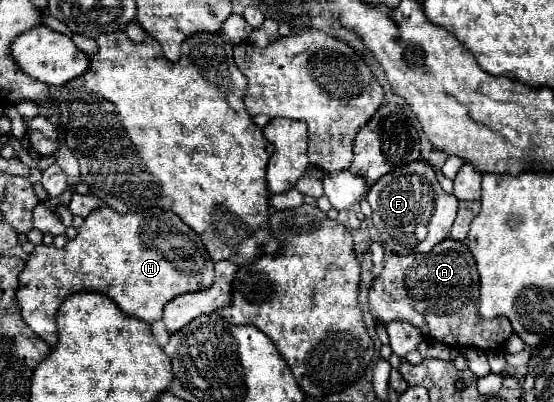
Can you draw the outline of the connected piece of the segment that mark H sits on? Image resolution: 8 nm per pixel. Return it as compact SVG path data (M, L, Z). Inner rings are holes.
M110 207L94 209L86 219L84 225L78 229L76 239L68 241L62 249L56 249L54 245L36 245L30 253L24 271L18 275L20 287L16 291L16 303L22 313L22 321L34 329L38 337L42 337L50 347L58 341L58 329L56 329L56 311L58 305L76 291L98 291L108 295L118 303L118 307L144 323L154 323L162 317L162 307L174 299L176 295L188 293L188 291L202 291L214 281L214 263L208 257L208 251L200 237L172 211L164 209L146 209L138 213L126 213L120 215Z

